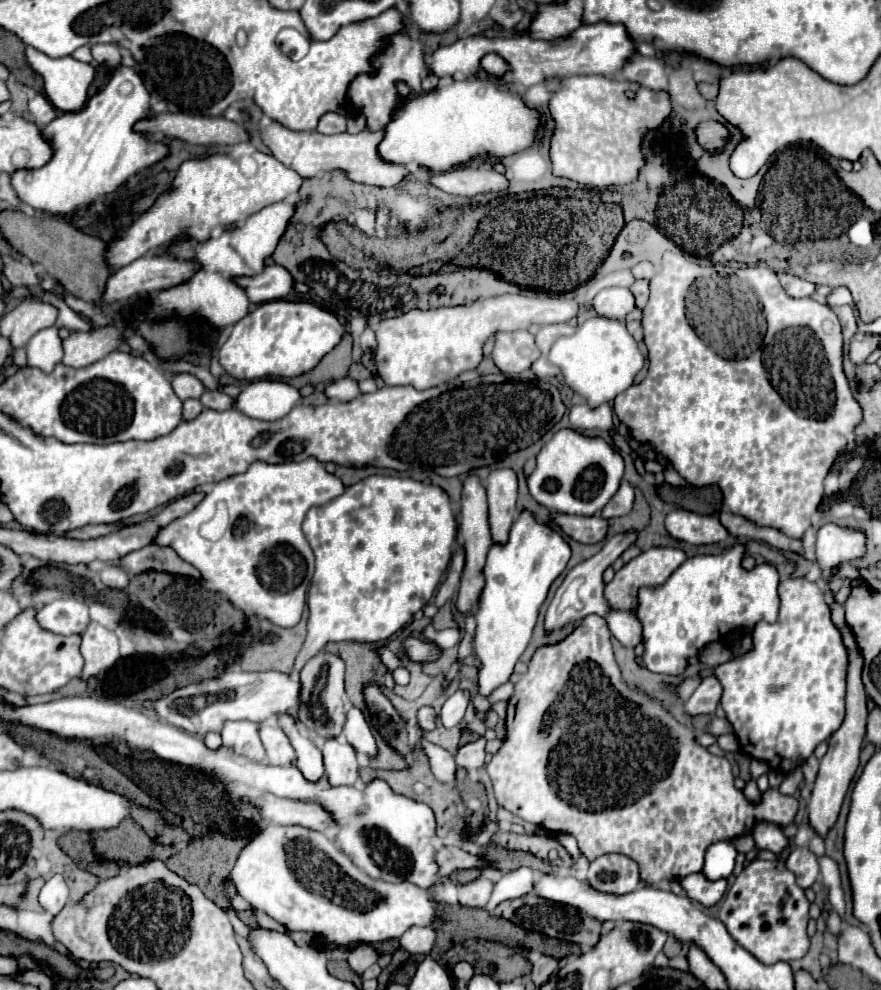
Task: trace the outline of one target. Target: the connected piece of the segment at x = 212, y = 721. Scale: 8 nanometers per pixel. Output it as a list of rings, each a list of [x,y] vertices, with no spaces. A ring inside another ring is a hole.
[[[224,671],[220,677],[194,683],[176,689],[168,697],[158,701],[146,701],[146,707],[158,711],[160,719],[180,727],[192,735],[206,735],[208,731],[220,731],[224,721],[262,721],[276,713],[284,713],[300,705],[300,681],[286,673],[264,671],[264,673],[244,673],[244,671]]]

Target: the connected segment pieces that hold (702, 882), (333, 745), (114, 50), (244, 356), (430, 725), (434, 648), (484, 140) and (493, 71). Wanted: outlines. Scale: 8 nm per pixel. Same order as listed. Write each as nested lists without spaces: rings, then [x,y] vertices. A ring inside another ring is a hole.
[[[692,873],[686,875],[678,881],[682,885],[682,889],[688,893],[690,899],[700,901],[704,907],[712,907],[716,905],[724,891],[726,891],[726,879],[718,879],[718,881],[708,881],[702,873]]]
[[[326,737],[324,747],[324,767],[332,785],[356,785],[358,783],[358,761],[352,745]]]
[[[92,45],[90,51],[92,51],[94,61],[98,61],[100,65],[116,67],[120,63],[120,49],[118,49],[118,45]]]
[[[270,301],[258,305],[234,325],[228,341],[220,349],[220,365],[240,381],[296,377],[316,367],[340,339],[342,325],[330,311],[312,303]]]
[[[420,707],[420,711],[418,711],[418,725],[420,725],[420,729],[424,733],[432,731],[436,727],[436,711],[432,707]]]
[[[406,637],[402,641],[402,647],[404,647],[404,653],[410,661],[414,663],[428,663],[428,661],[436,661],[442,653],[442,649],[434,643],[426,643],[424,639],[418,639],[418,637]]]
[[[482,79],[474,81],[454,81],[448,87],[438,87],[436,91],[428,95],[420,95],[418,99],[408,101],[402,105],[392,121],[386,125],[386,135],[378,147],[382,159],[390,163],[418,163],[430,171],[448,171],[456,165],[464,165],[474,157],[482,155],[494,155],[494,157],[506,157],[514,155],[534,143],[538,127],[538,113],[534,109],[528,109],[524,101],[510,91],[498,89],[494,83],[486,83],[486,89],[482,91]]]
[[[488,53],[484,59],[482,59],[482,69],[490,75],[502,75],[504,71],[508,71],[508,65],[494,53]]]

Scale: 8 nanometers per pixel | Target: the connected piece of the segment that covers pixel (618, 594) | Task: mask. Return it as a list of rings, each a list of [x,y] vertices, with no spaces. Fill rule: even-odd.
[[[650,547],[648,551],[640,553],[636,559],[632,559],[630,563],[626,563],[616,575],[614,579],[606,585],[604,589],[604,597],[610,605],[618,605],[618,607],[636,607],[638,599],[636,593],[640,587],[658,587],[662,585],[682,563],[686,561],[686,553],[682,549],[674,549],[674,547]]]

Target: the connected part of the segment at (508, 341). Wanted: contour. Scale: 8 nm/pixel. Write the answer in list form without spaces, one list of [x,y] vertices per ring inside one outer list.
[[[512,331],[512,333],[496,333],[494,335],[494,351],[492,361],[504,375],[518,375],[540,357],[536,349],[534,335],[528,331]]]

